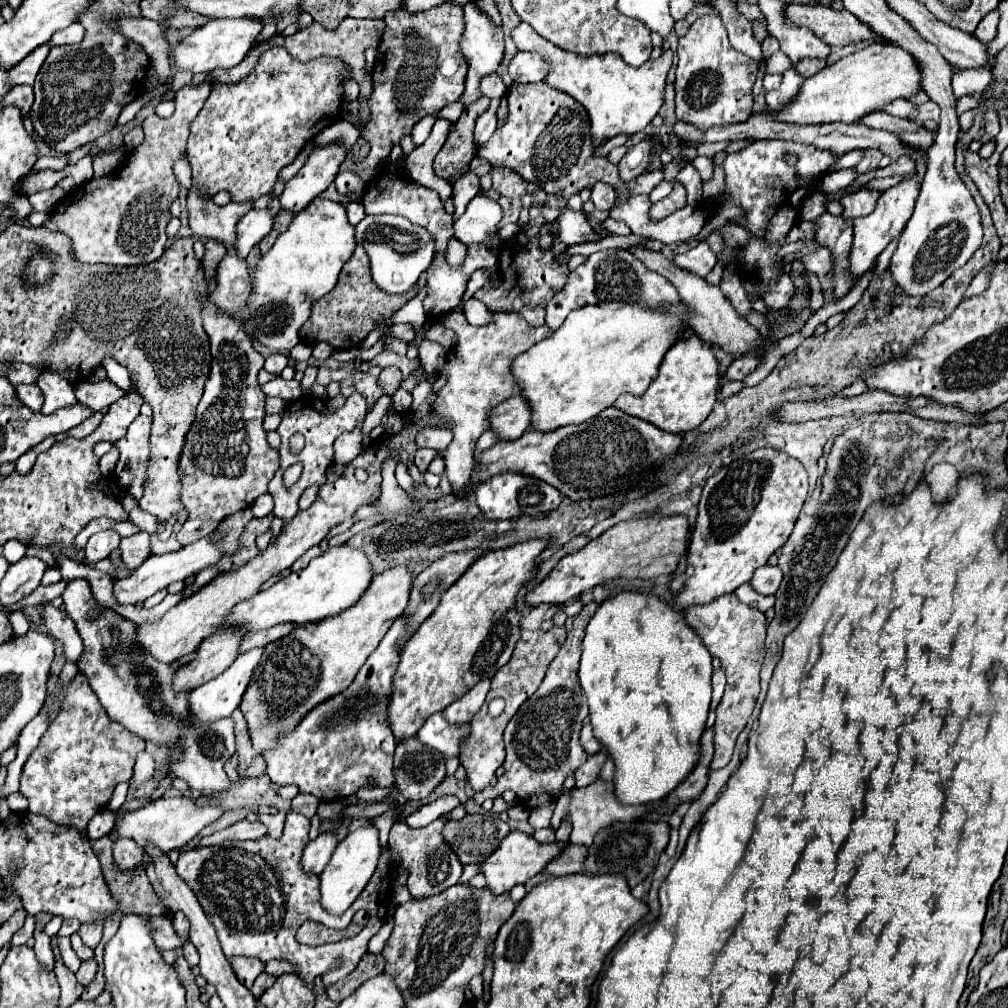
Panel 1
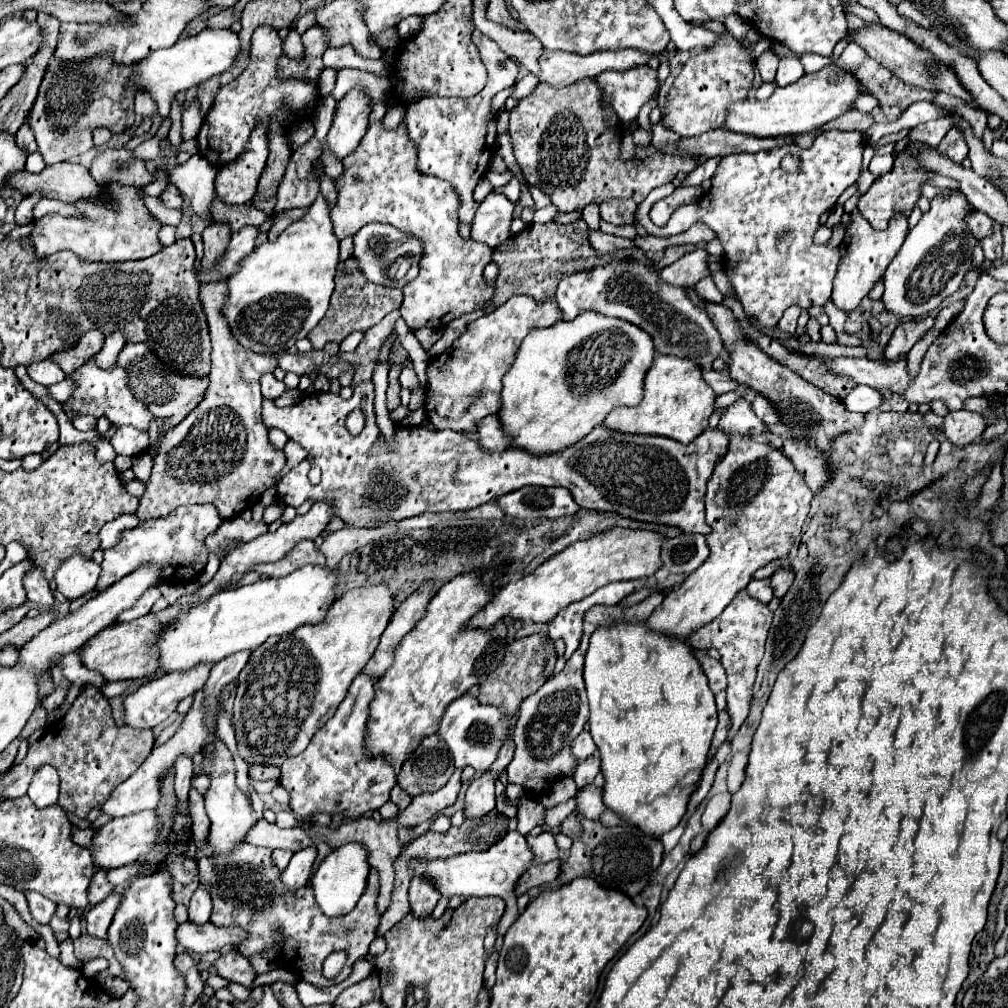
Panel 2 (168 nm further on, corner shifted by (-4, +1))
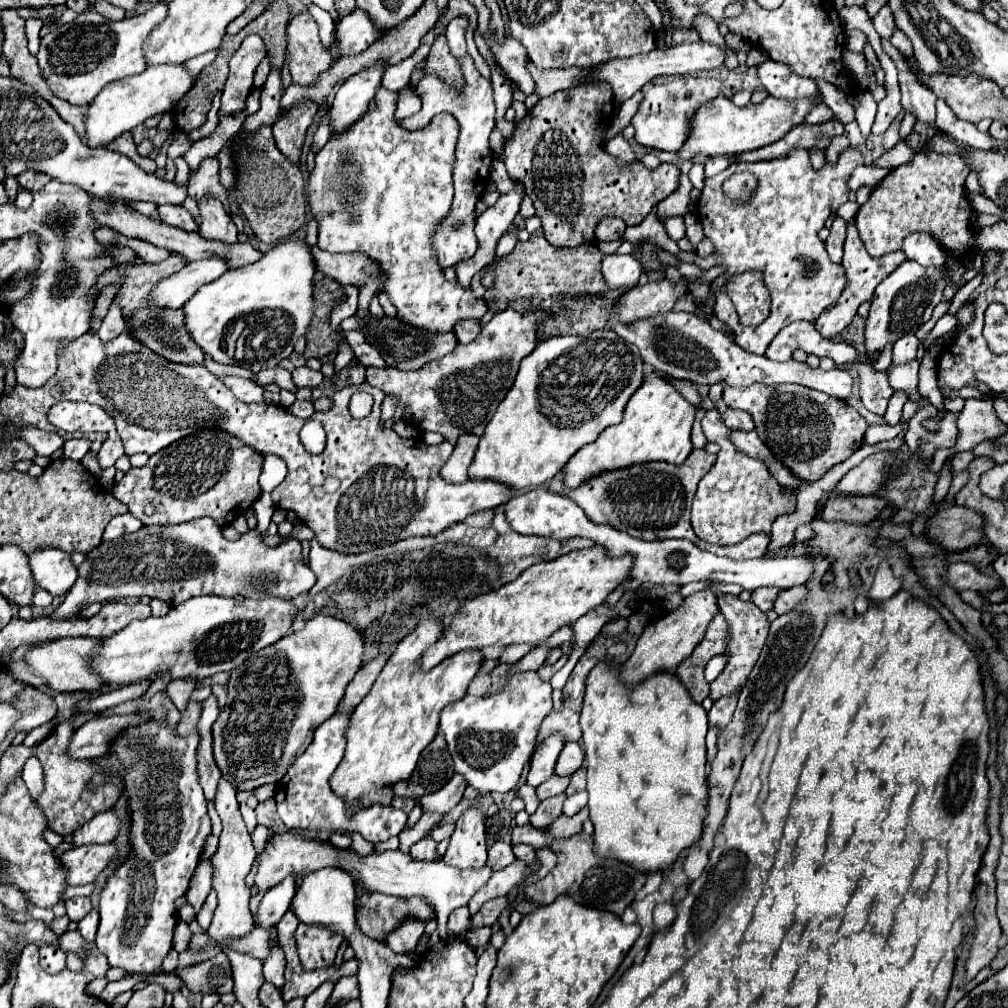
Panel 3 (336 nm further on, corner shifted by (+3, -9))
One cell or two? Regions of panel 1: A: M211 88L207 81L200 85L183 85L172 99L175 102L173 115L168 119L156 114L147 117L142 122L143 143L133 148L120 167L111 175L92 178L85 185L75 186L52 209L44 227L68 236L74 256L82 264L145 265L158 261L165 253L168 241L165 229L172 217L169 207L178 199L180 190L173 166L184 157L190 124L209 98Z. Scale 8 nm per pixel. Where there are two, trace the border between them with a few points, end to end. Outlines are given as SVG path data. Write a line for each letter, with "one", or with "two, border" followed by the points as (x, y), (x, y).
A: one

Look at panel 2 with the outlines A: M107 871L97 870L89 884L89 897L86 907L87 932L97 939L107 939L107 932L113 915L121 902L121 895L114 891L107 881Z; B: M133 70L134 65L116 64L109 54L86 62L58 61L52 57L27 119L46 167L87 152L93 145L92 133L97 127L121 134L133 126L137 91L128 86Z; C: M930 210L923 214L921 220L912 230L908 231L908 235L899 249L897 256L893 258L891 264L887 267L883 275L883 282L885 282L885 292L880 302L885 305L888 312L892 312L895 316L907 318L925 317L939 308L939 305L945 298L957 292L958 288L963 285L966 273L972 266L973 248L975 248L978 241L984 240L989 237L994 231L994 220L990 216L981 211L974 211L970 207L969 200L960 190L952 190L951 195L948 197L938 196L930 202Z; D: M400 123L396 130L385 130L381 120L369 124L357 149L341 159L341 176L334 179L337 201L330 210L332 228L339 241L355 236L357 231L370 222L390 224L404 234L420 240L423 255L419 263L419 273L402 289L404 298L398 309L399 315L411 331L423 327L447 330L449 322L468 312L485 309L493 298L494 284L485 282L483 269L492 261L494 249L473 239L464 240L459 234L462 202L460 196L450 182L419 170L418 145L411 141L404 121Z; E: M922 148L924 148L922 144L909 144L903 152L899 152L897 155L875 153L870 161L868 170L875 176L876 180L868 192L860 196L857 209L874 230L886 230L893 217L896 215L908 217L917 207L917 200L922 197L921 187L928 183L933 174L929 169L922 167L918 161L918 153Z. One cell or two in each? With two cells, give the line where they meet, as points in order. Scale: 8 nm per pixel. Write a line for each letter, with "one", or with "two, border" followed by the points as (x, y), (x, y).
A: two, border (113, 891), (99, 901), (86, 910)
B: one
C: two, border (972, 209), (964, 218), (964, 223), (978, 240)
D: one
E: two, border (894, 155), (890, 170), (876, 178)

